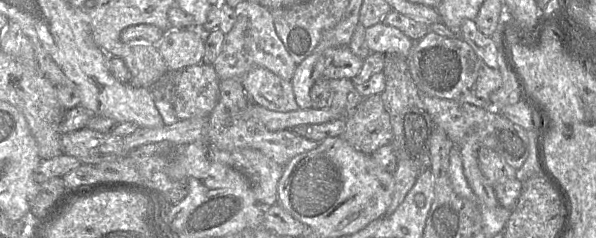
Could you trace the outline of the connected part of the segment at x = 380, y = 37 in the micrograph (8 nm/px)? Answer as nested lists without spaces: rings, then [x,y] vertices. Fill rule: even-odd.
[[[380,22],[366,28],[365,40],[371,52],[408,57],[413,41],[402,31]]]

